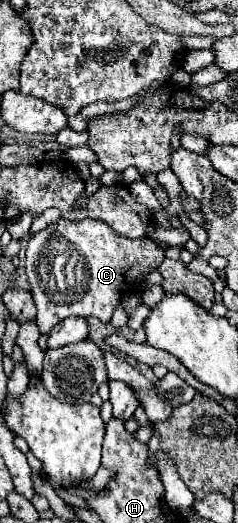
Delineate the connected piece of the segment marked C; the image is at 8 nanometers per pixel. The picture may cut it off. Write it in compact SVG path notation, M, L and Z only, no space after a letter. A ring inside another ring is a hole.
M57 219L35 233L27 245L25 273L37 305L39 331L49 333L55 323L71 315L93 315L103 323L109 323L121 297L129 291L139 291L141 279L157 271L163 259L165 251L147 237L121 237L97 219Z

